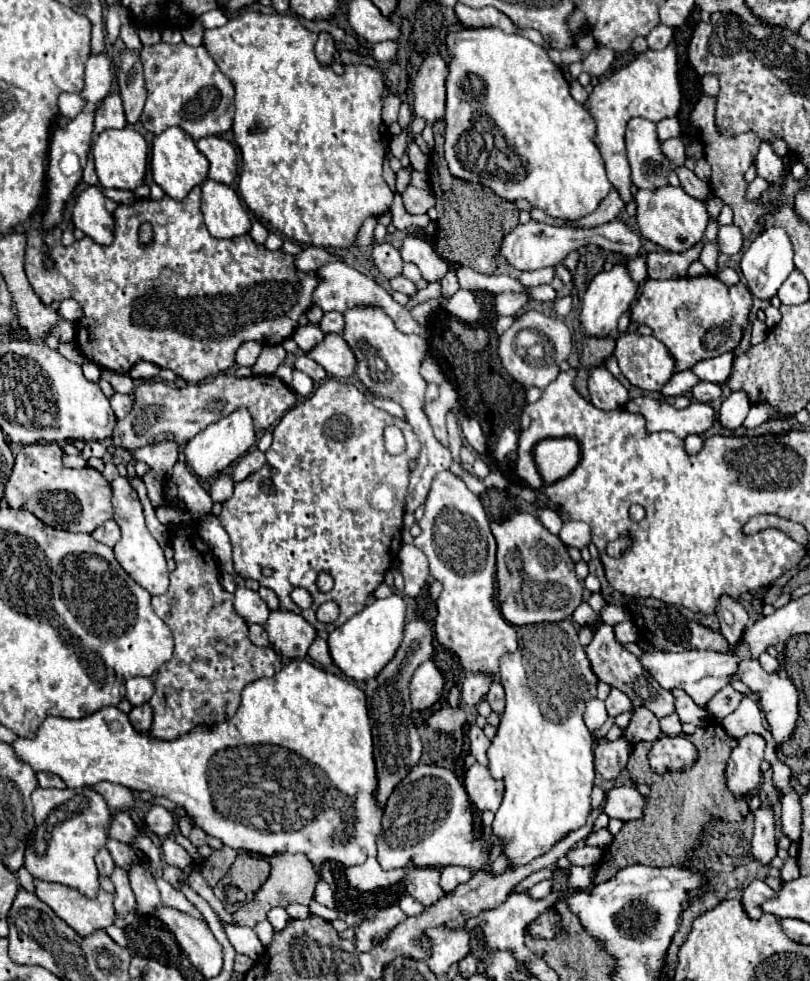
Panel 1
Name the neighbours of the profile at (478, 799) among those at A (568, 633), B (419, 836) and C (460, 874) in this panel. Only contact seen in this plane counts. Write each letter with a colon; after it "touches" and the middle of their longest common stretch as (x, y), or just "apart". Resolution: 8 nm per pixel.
A: touches (503, 786)
B: touches (468, 796)
C: apart

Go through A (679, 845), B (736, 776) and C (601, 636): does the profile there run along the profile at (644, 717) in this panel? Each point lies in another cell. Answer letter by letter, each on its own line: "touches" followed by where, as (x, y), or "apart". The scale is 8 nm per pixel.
A: touches (643, 741)
B: apart
C: touches (649, 710)

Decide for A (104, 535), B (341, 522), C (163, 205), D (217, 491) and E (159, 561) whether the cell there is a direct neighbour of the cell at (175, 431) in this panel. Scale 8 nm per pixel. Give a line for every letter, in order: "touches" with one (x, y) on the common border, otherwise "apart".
A: apart
B: touches (284, 413)
C: touches (209, 377)
D: apart
E: apart

